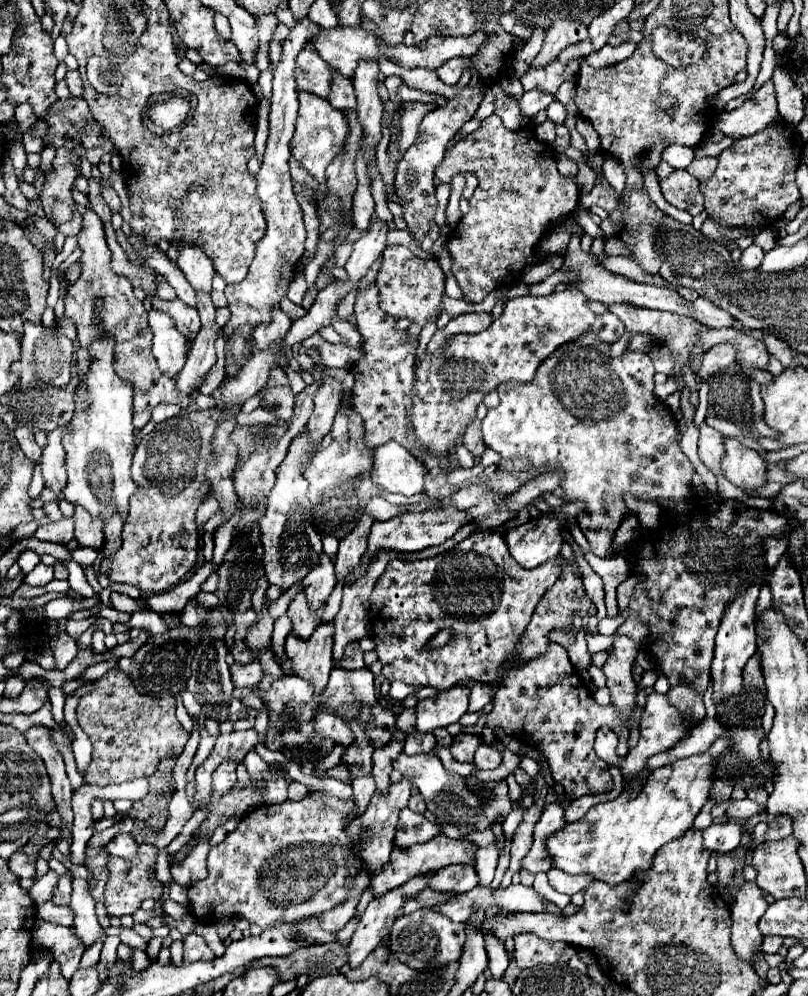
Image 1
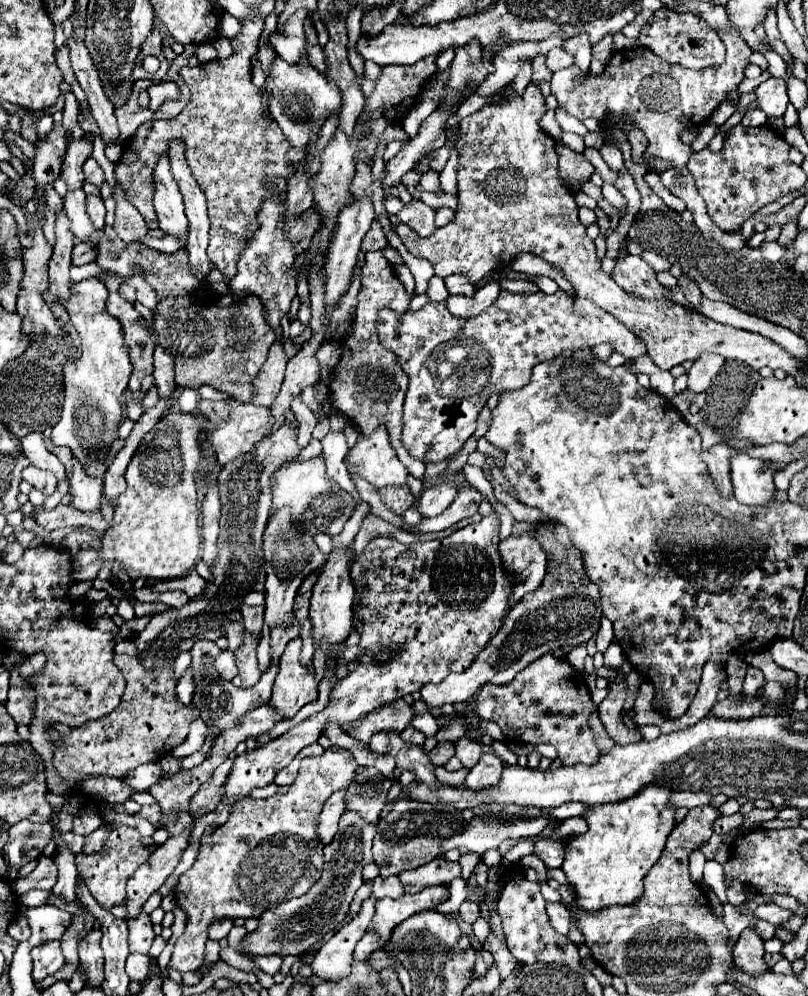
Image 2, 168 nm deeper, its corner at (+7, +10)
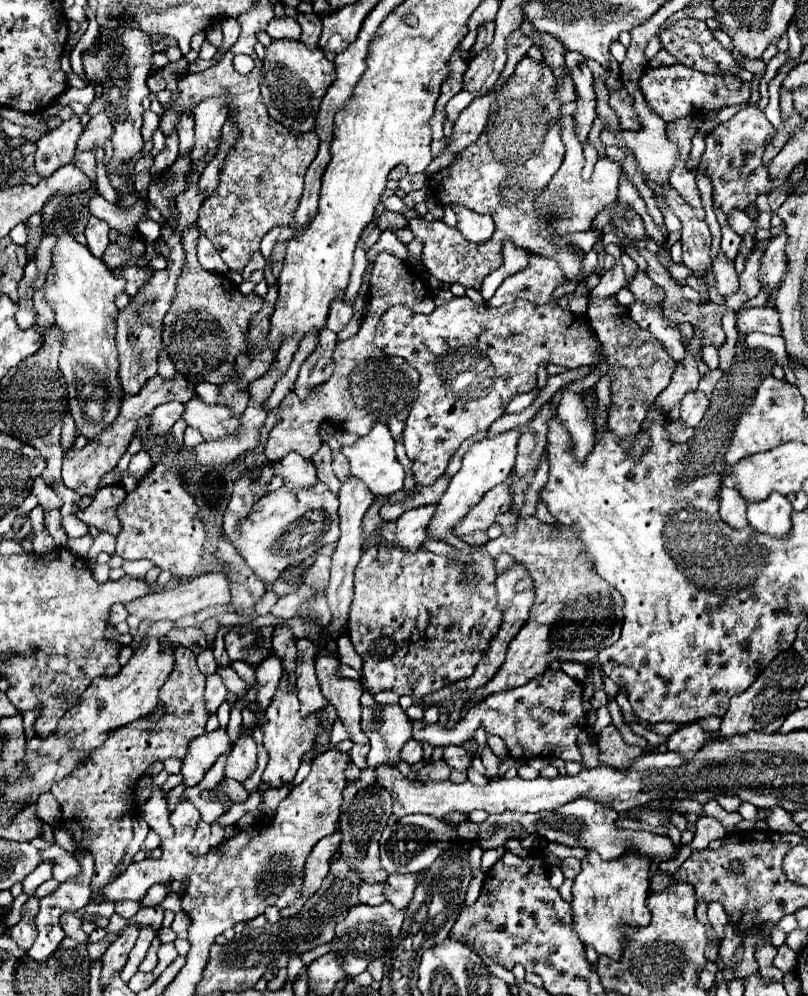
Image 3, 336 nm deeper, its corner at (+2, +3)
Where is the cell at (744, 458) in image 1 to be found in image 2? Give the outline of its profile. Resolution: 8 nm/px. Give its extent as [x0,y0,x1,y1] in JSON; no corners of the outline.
[731,453,775,507]

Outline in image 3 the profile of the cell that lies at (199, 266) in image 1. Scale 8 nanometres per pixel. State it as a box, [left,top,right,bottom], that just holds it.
[154,132,178,172]

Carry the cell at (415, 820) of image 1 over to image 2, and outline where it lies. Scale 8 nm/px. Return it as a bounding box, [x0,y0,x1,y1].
[373,799,561,877]

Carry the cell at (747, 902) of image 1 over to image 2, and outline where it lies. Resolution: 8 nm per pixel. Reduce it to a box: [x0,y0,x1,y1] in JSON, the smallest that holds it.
[733,929,769,975]

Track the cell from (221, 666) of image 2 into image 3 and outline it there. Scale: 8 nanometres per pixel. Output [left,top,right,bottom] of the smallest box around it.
[204,674,228,714]

